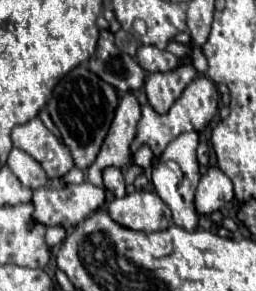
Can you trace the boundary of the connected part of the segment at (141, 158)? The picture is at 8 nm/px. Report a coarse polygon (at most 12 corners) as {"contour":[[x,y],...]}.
{"contour":[[143,145],[133,157],[135,163],[151,167],[153,153],[147,145]]}

